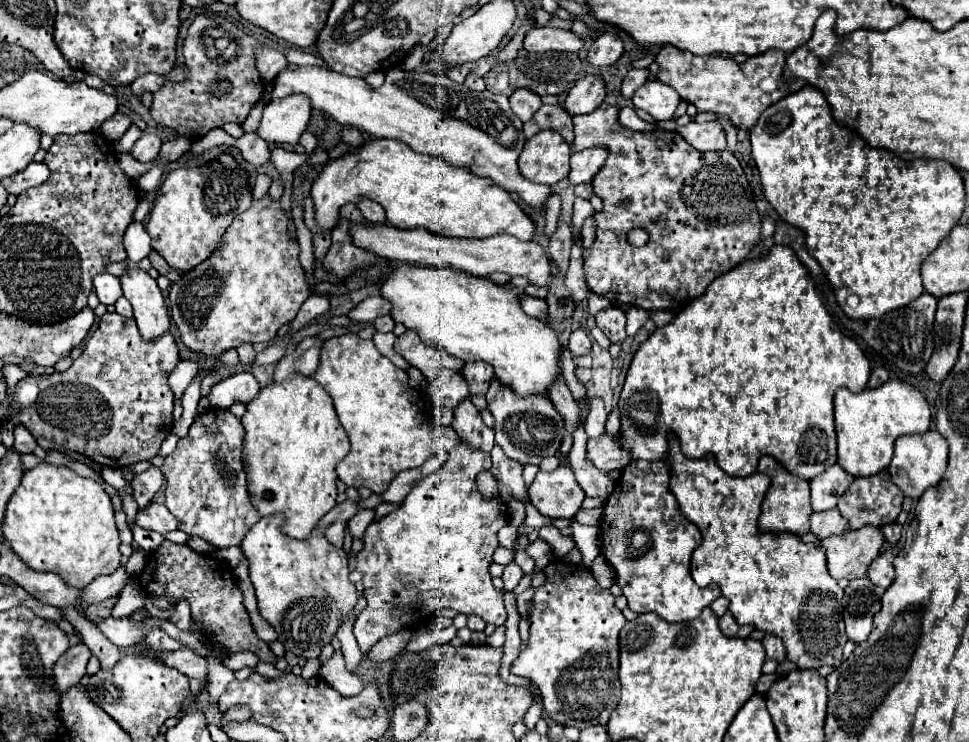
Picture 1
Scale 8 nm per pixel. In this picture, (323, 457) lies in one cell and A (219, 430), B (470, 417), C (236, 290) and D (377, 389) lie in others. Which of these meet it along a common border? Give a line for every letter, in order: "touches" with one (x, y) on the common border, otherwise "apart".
A: touches (245, 471)
B: apart
C: apart
D: touches (337, 420)

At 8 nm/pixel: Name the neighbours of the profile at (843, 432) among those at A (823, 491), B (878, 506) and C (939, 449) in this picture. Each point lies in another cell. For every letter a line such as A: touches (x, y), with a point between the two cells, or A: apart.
A: touches (845, 470)
B: touches (872, 474)
C: touches (900, 436)

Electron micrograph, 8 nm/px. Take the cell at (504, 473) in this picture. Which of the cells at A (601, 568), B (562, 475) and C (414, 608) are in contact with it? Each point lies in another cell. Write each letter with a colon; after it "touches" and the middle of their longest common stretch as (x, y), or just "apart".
A: apart
B: touches (526, 493)
C: touches (491, 461)

